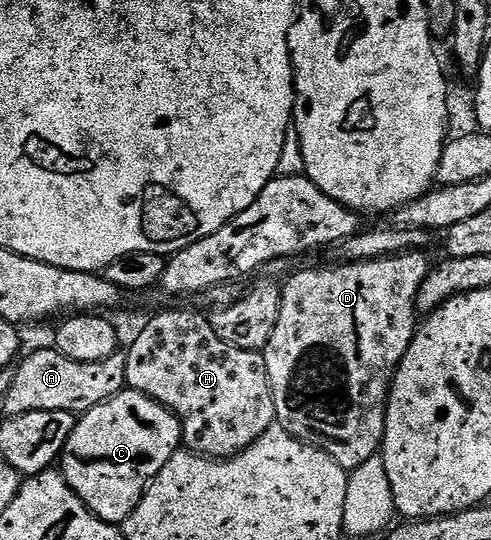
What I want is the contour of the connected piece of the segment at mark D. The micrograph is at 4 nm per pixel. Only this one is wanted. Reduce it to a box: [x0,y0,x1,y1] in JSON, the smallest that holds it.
[263,251,431,471]

